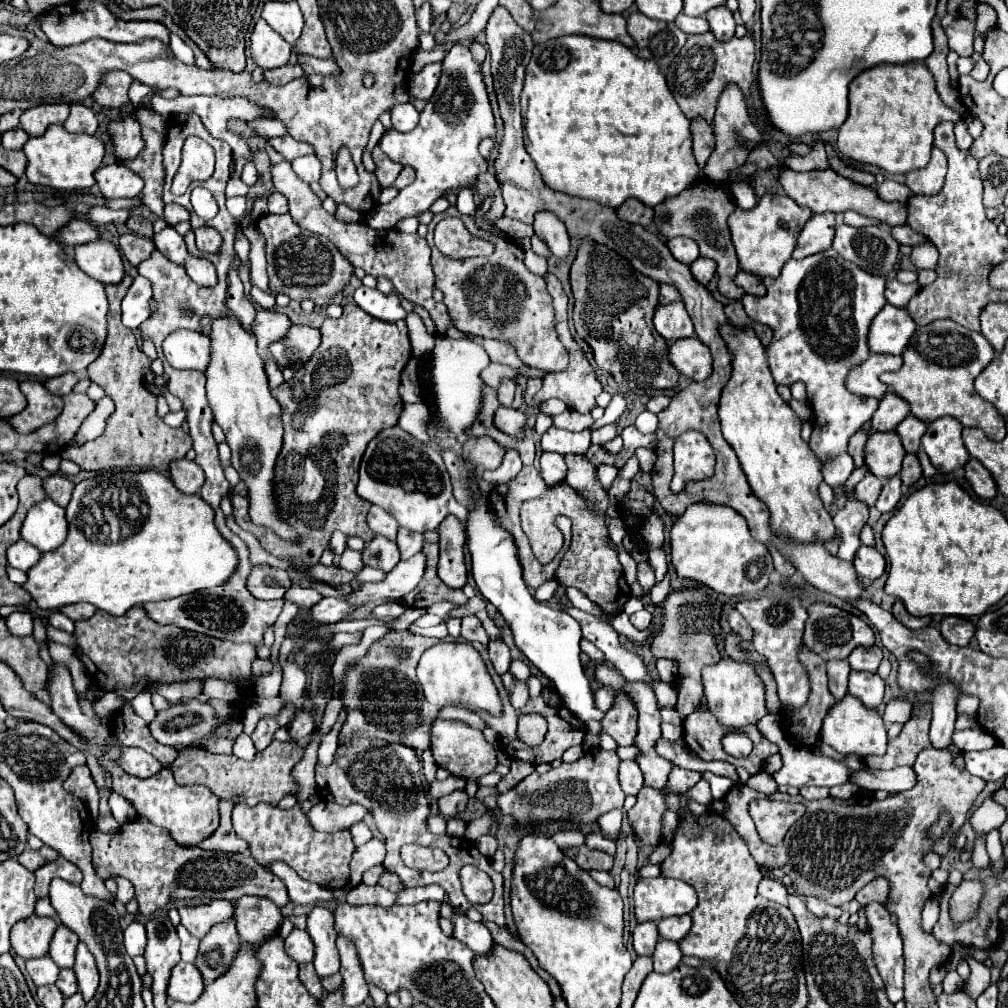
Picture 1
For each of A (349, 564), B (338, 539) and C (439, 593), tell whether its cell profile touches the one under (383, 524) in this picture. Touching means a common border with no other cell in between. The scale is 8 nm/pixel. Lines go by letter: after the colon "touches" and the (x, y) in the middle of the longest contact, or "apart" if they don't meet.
A: apart
B: apart
C: apart

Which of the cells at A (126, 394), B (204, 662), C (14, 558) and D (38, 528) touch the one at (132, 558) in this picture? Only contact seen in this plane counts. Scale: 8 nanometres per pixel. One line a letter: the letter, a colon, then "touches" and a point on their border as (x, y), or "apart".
A: touches (148, 469)
B: touches (118, 615)
C: touches (35, 563)
D: touches (65, 537)

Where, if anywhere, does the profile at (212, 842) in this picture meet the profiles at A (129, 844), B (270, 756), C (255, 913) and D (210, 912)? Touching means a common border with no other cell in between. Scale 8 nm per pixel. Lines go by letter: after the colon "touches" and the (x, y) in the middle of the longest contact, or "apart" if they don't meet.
A: touches (229, 852)
B: touches (227, 801)
C: apart
D: apart

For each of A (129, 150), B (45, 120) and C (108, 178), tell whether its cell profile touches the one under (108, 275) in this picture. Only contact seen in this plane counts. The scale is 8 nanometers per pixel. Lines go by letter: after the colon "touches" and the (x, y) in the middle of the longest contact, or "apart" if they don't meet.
A: apart
B: apart
C: apart

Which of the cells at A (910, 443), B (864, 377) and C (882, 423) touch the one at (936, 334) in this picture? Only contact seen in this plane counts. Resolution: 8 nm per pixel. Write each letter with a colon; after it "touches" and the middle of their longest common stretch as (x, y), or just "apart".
A: touches (918, 418)
B: touches (889, 371)
C: touches (901, 398)

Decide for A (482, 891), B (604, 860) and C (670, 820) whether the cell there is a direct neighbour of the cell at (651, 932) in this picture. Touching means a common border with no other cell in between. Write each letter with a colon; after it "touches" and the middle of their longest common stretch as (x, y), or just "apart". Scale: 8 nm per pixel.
A: apart
B: apart
C: apart

